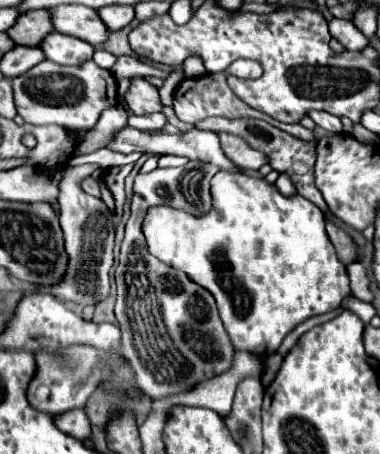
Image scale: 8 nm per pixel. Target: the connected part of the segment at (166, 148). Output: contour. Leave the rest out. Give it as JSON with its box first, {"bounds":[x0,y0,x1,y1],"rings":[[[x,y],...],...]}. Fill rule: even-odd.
{"bounds":[109,126,241,174],"rings":[[[125,126],[125,130],[121,130],[121,134],[117,134],[117,138],[113,138],[109,148],[125,152],[125,154],[129,154],[129,152],[155,152],[155,154],[187,156],[189,160],[209,162],[209,164],[215,164],[221,170],[241,174],[241,168],[235,162],[231,162],[229,158],[225,158],[219,136],[213,134],[213,132],[207,132],[207,130],[197,130],[197,128],[193,128],[185,134],[165,134],[165,132],[141,132],[141,130],[133,130],[131,126]]]}

